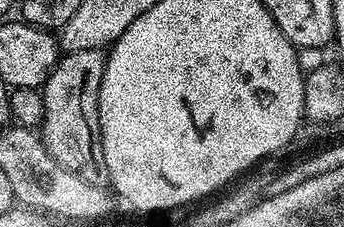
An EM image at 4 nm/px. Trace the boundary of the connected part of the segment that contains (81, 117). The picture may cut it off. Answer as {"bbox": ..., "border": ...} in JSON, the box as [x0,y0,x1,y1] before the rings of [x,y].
{"bbox":[40,49,110,187],"border":[[[100,49],[72,51],[59,56],[54,70],[40,86],[43,117],[40,136],[48,155],[68,171],[80,175],[84,183],[103,187],[110,185],[106,174],[102,136],[98,130],[98,96],[106,66],[106,53]]]}

